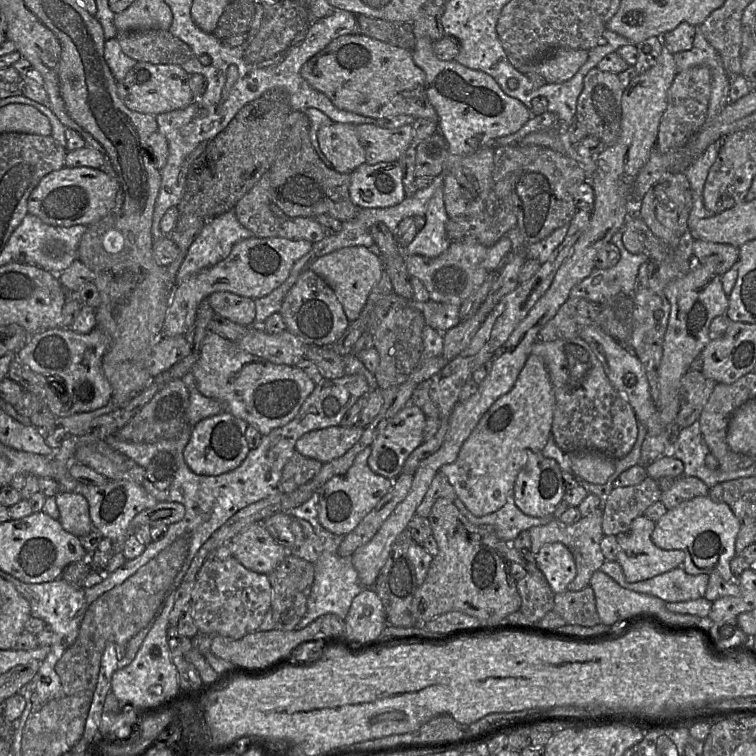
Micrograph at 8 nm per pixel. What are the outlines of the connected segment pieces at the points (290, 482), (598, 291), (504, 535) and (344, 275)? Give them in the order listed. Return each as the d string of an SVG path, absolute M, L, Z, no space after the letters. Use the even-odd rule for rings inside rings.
M294 451L283 468L279 491L285 494L294 492L297 488L312 480L320 471L322 465L323 463L318 460Z
M622 231L616 232L611 242L619 249L617 263L606 269L593 268L591 273L572 288L569 298L583 298L604 305L618 295L631 295L640 266L649 260L644 252L629 252L622 241Z
M514 489L508 491L506 503L502 508L481 517L474 516L458 497L453 503L472 524L492 528L496 536L505 542L513 542L521 531L529 530L534 526L546 525L555 519L553 514L545 517L525 515L515 505Z
M352 246L318 258L310 265L310 269L321 277L334 291L347 319L349 322L352 322L359 317L369 294L380 281L383 263L380 255L374 254L369 248Z

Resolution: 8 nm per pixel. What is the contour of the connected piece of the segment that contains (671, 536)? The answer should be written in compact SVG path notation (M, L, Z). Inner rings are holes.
M708 495L697 496L683 501L666 511L655 522L651 534L652 542L663 550L680 549L684 551L684 561L679 565L691 575L719 572L725 581L737 581L730 568L735 555L735 541L740 524L730 507L724 502L715 502Z

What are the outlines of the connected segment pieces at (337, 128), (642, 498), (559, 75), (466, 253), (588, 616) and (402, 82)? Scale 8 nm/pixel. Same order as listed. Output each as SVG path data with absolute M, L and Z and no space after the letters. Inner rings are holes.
M332 122L322 126L317 132L317 139L330 167L337 172L351 174L366 163L365 150L354 124Z
M649 476L635 485L613 487L602 511L603 534L616 536L626 532L631 522L644 515L645 510L660 497L657 480Z
M558 48L533 63L521 63L508 55L510 63L522 74L538 73L546 84L562 83L571 79L587 61L589 51Z
M466 238L461 242L451 242L436 258L410 255L406 257L405 263L409 275L423 283L431 301L461 306L484 283L489 274L494 274L481 266L487 250L488 247L480 244L475 238Z
M590 585L579 591L566 590L555 594L553 611L569 625L593 627L600 623L594 591Z
M363 34L342 35L304 63L301 76L311 87L324 93L339 109L373 119L410 115L415 119L426 118L438 123L437 112L426 94L425 72L413 61L411 50Z

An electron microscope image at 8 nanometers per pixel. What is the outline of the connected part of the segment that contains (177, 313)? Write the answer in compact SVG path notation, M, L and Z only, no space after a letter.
M251 236L239 241L227 258L192 274L173 289L162 335L190 335L199 304L213 293L231 292L253 300L268 295L288 278L295 262L309 253L312 247L313 243L310 241L284 239L280 236L271 238Z

